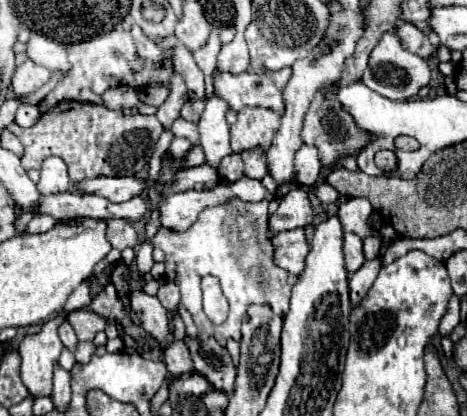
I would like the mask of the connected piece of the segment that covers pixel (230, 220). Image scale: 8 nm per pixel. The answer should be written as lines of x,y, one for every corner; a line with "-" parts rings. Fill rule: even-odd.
232,200
226,202
222,206
214,206
214,208
204,208
198,216
198,220
186,230
186,232
172,232
172,230
162,230
154,236
152,244
154,248
160,248
166,254
166,278
174,280
180,286
182,292
182,304
184,308
192,314
194,324
200,330
200,338
210,338
214,336
222,346
226,344
228,338
240,340
240,322
242,316
248,308
248,304
252,302
268,302
276,314
284,314
288,312
288,300
290,300
290,292
292,286
296,284
296,276
290,278
290,274
286,270
282,270
280,266
276,266
272,262
272,244
268,238
268,200
264,202
242,202
242,200
-
204,276
216,276
222,284
222,290
226,292
226,298
230,302
230,312
226,318
226,324
222,326
212,326
212,322
204,316
202,308
200,308
200,280

